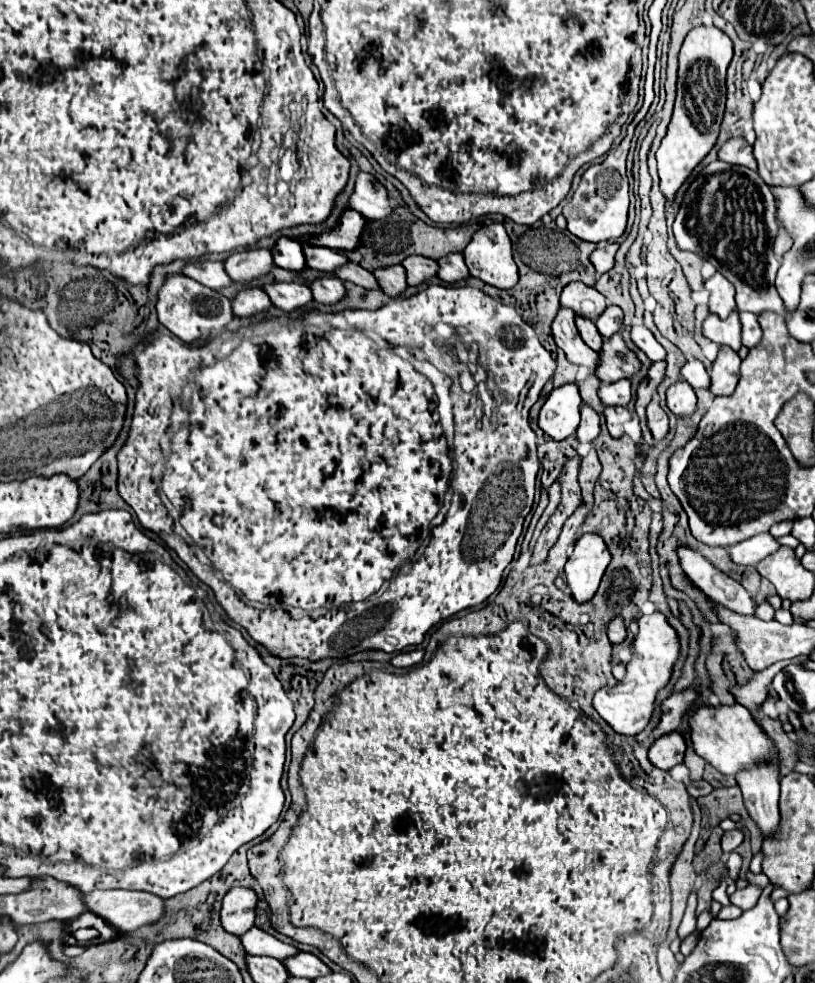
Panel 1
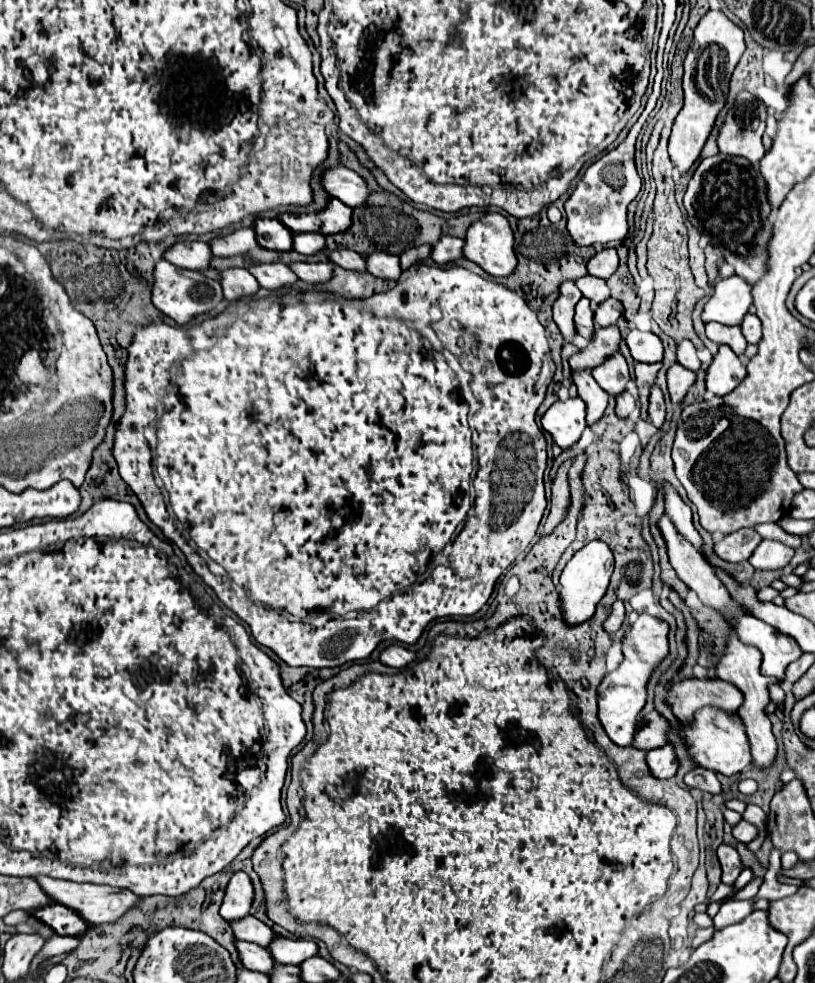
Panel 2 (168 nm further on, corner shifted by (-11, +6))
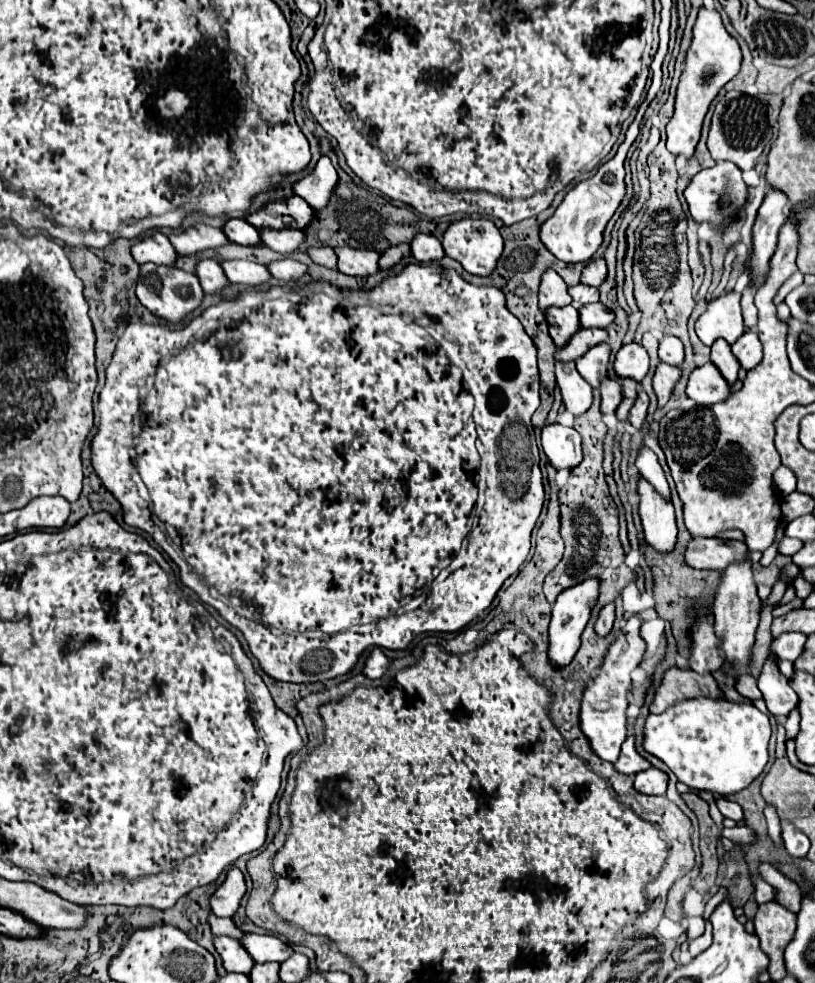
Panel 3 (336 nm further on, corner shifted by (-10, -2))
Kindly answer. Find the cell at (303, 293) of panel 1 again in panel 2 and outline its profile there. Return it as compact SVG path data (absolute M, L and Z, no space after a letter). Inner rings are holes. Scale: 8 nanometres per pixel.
M281 262L253 264L247 270L255 276L259 286L263 286L267 290L281 290L281 288L293 286L297 282L297 276L293 276L293 272L289 272L289 266L281 264Z

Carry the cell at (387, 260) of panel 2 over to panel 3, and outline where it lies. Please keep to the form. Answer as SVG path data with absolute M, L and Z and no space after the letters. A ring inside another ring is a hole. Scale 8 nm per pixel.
M334 248L338 256L338 270L348 276L372 276L380 270L378 252L372 250L354 250L354 248Z

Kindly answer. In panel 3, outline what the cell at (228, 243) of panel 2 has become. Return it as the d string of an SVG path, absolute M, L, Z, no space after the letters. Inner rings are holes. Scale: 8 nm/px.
M198 224L196 228L190 228L182 234L170 236L170 242L176 248L176 252L182 256L192 256L192 254L204 252L204 250L216 250L220 246L230 244L228 236L224 236L222 230L210 228L204 224Z

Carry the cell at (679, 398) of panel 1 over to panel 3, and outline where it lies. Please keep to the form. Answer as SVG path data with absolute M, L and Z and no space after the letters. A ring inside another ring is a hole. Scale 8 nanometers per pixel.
M664 362L658 364L652 384L654 384L654 392L656 392L656 396L658 396L658 404L660 404L660 406L666 406L666 402L670 400L672 390L674 390L676 382L680 380L680 376L682 376L680 368L670 366L670 364L664 364Z

